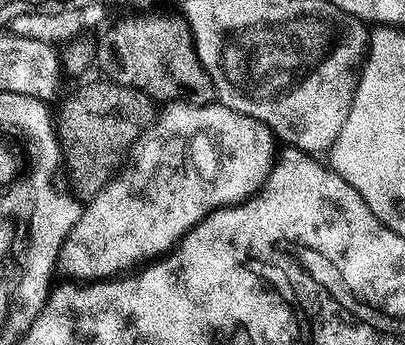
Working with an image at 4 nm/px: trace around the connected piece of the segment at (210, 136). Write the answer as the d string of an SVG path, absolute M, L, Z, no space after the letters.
M170 101L162 109L165 110L163 110L162 113L160 110L160 112L154 116L153 123L148 125L147 128L134 139L133 146L129 149L123 164L118 168L113 178L87 202L84 208L82 208L79 223L75 223L75 227L71 227L71 231L67 235L67 239L61 248L61 253L57 257L57 269L60 270L60 272L65 272L66 275L69 276L66 278L72 279L77 283L92 283L95 281L108 281L110 279L120 278L122 275L128 274L130 271L136 270L146 263L152 263L164 257L166 253L176 249L182 239L188 235L204 217L214 213L216 209L228 209L231 205L239 205L247 198L254 197L254 195L265 186L265 181L268 179L269 173L273 169L273 162L275 160L275 149L273 153L275 138L273 132L270 131L266 125L259 123L255 119L251 119L247 115L243 115L239 111L231 111L231 107L220 103L214 103L212 105L192 105L190 101Z

